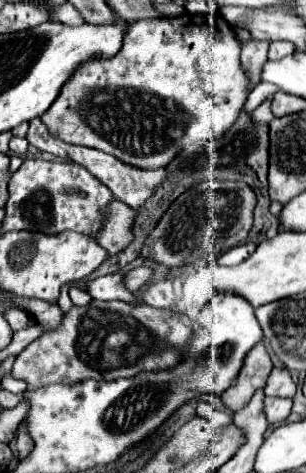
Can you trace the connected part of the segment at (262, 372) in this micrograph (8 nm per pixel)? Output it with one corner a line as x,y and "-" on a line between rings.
263,343
255,345
255,349
251,349
251,353
245,357
245,365
243,365
239,377
235,379
235,385
221,395
223,405
231,413
245,407
251,401
251,397
255,395
255,391
265,387
271,369
273,369
273,363
271,363

